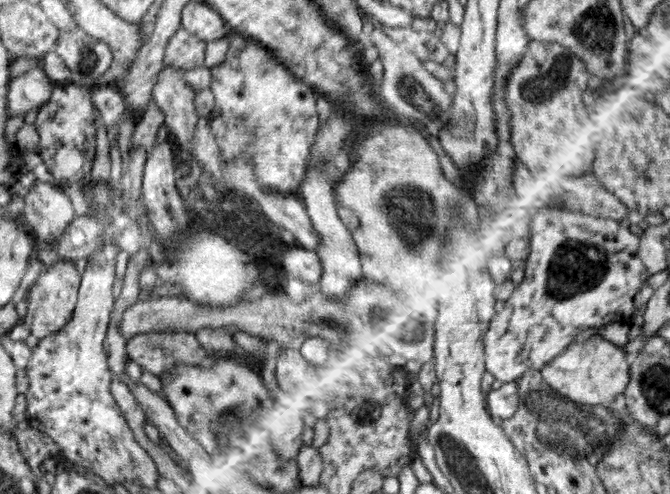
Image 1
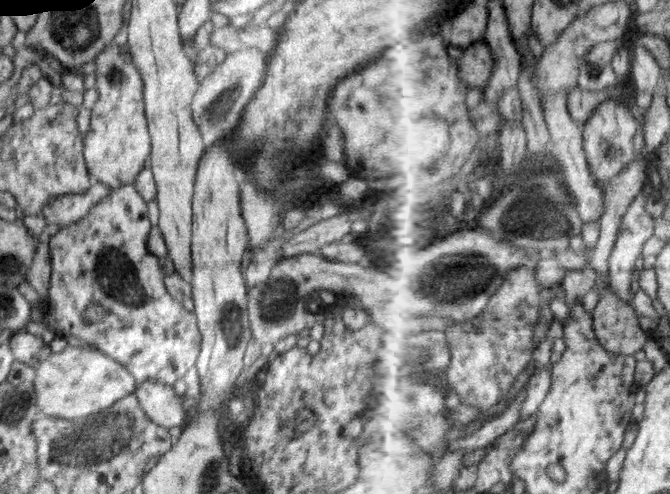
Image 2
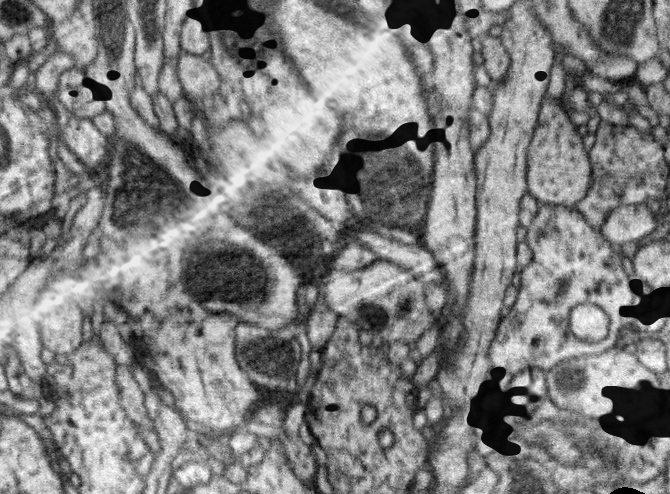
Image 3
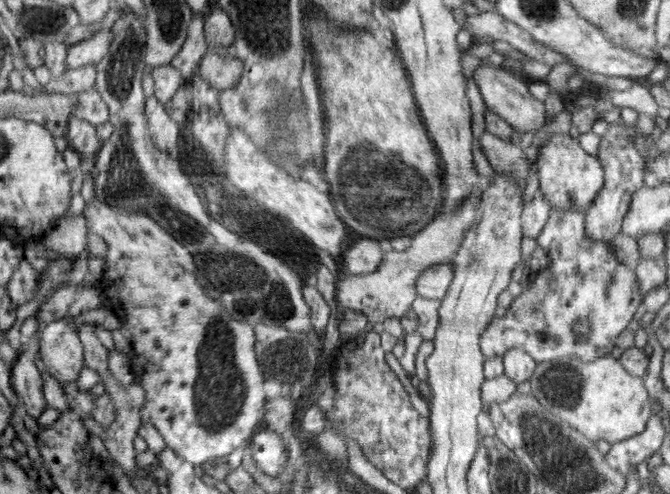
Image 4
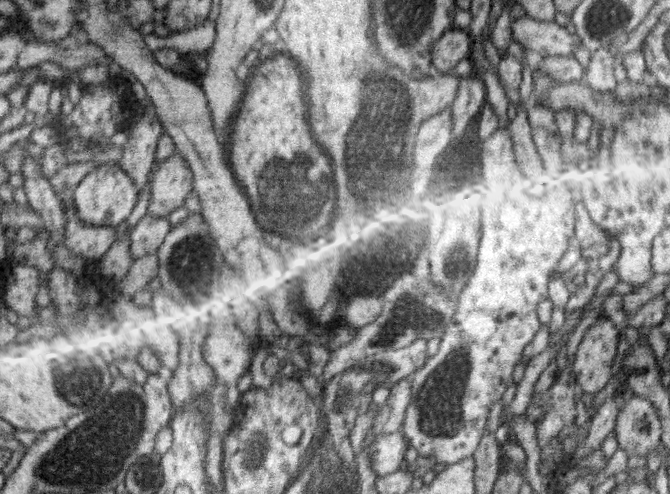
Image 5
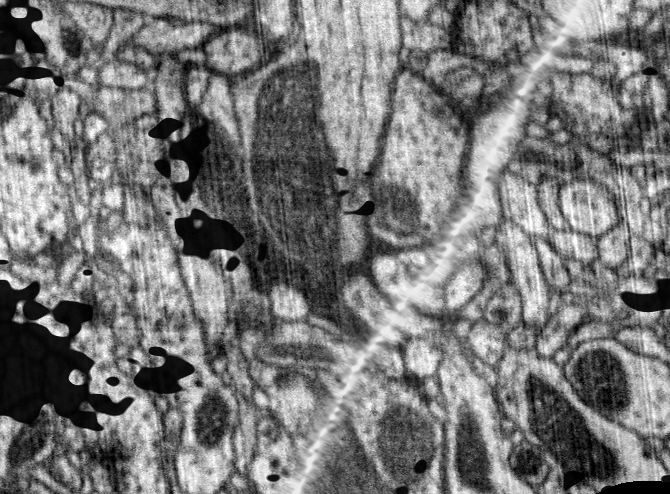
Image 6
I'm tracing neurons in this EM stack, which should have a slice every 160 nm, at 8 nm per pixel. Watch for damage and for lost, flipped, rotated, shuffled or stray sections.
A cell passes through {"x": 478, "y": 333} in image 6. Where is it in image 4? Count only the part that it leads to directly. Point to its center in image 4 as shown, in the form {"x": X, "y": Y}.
{"x": 581, "y": 281}

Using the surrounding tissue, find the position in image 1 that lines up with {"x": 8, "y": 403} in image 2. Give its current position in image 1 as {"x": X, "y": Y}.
{"x": 667, "y": 391}

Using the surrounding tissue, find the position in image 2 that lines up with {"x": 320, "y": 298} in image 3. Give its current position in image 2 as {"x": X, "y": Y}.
{"x": 358, "y": 289}

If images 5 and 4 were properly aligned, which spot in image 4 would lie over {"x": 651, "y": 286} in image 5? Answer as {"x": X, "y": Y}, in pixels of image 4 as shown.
{"x": 12, "y": 301}

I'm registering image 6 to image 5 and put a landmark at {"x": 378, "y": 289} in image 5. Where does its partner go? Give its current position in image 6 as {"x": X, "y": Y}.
{"x": 279, "y": 288}

